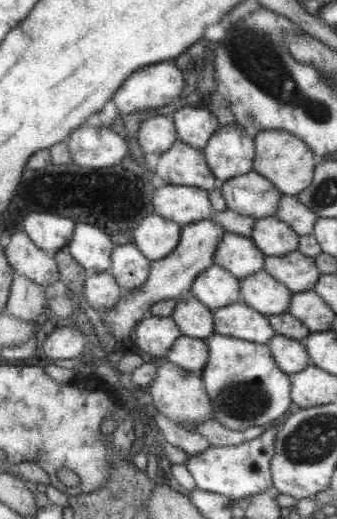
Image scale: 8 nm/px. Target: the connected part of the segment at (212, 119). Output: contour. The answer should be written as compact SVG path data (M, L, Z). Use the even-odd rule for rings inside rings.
M173 105L170 116L173 119L178 140L200 150L207 145L209 137L219 127L215 115L211 114L206 107L195 109L195 107Z

